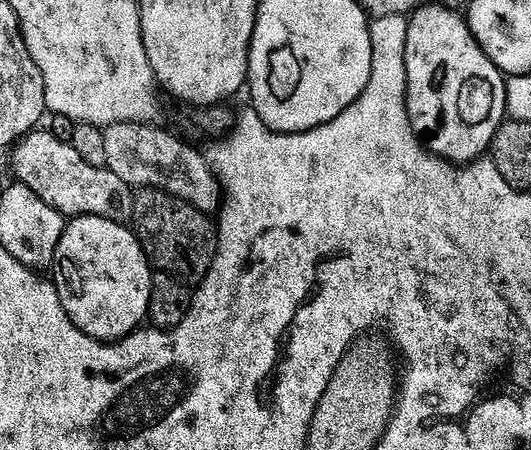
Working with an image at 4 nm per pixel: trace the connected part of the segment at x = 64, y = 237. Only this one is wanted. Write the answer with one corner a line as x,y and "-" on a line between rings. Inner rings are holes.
74,217
63,226
62,232
55,238
50,253
52,277
50,284
55,289
60,306
72,326
78,332
101,343
123,341
125,337
141,328
140,320
150,313
150,290
153,274
148,273
150,262
138,243
136,234
127,224
107,221
105,217

